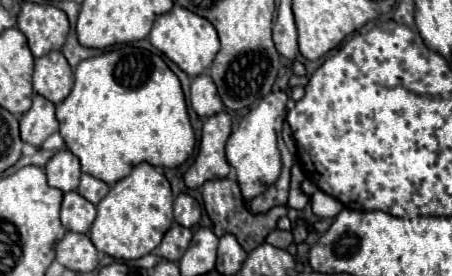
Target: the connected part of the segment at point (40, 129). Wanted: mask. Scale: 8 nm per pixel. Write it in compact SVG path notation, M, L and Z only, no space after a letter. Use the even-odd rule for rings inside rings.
M35 96L33 106L21 116L19 128L21 128L21 140L39 148L51 134L59 130L59 122L55 118L55 106L47 98Z

